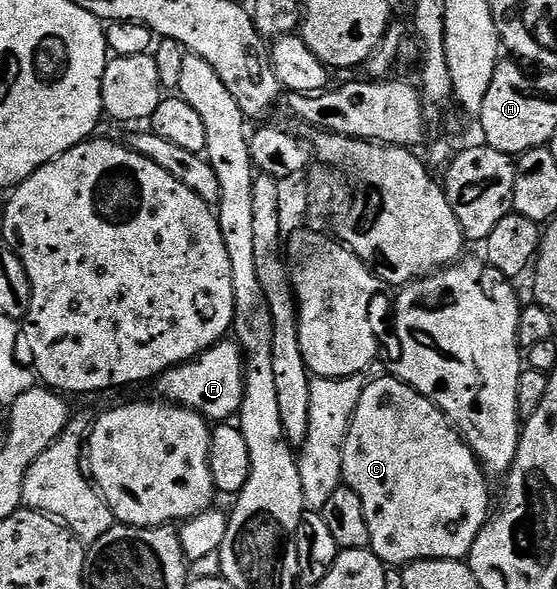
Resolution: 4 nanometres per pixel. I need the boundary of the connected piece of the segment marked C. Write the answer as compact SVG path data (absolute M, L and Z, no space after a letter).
M395 376L373 378L362 392L362 400L358 400L358 408L354 412L346 436L342 468L343 485L349 486L358 496L358 500L362 500L362 512L366 512L366 528L370 528L370 549L388 568L403 568L410 562L428 562L431 558L467 559L474 540L478 540L478 532L482 532L482 528L488 523L490 509L488 510L487 480L489 479L486 477L484 467L476 458L476 453L468 447L467 442L460 437L459 430L453 427L448 417L435 404Z

